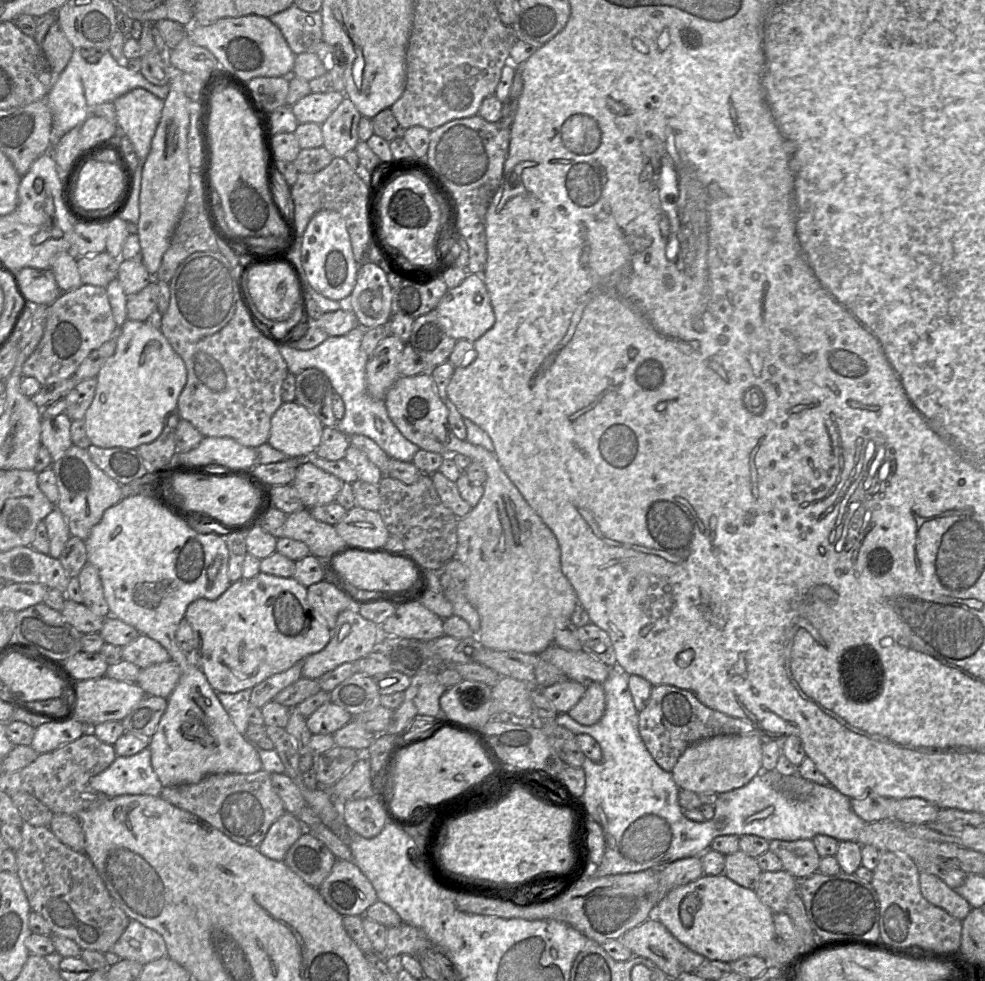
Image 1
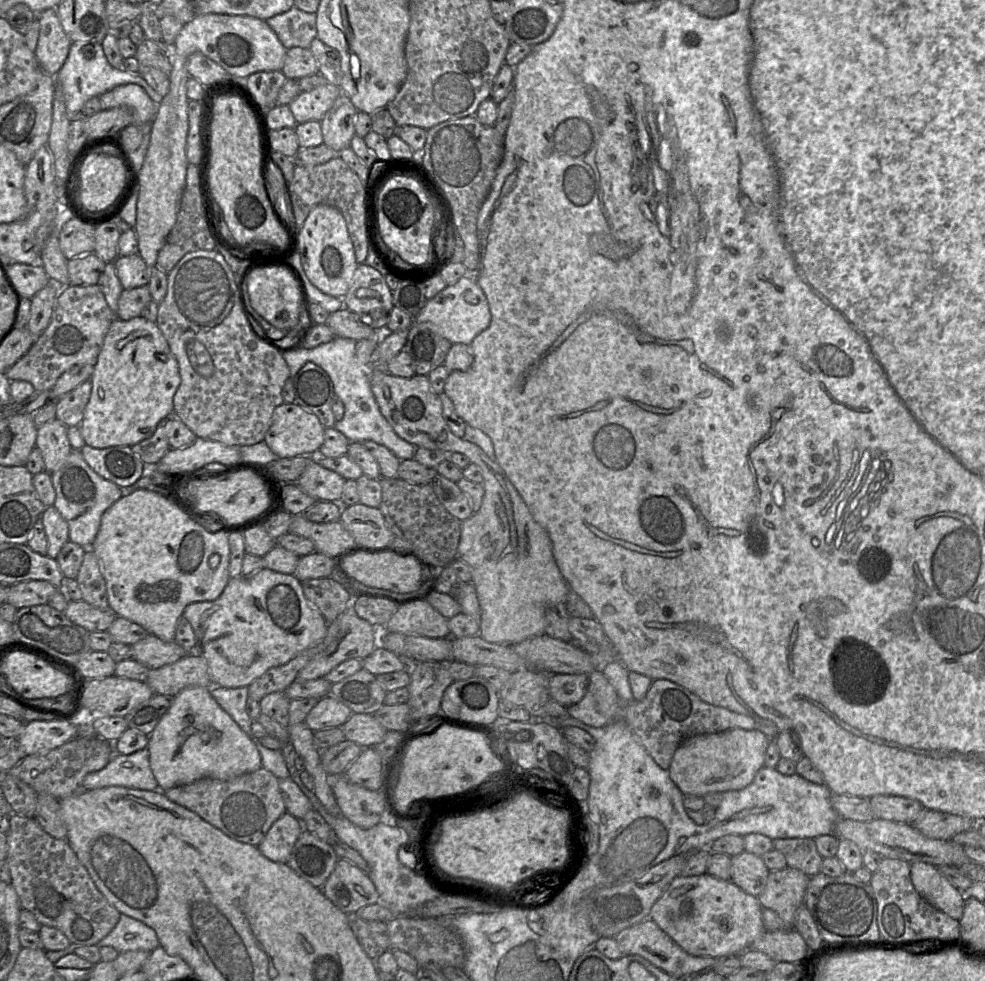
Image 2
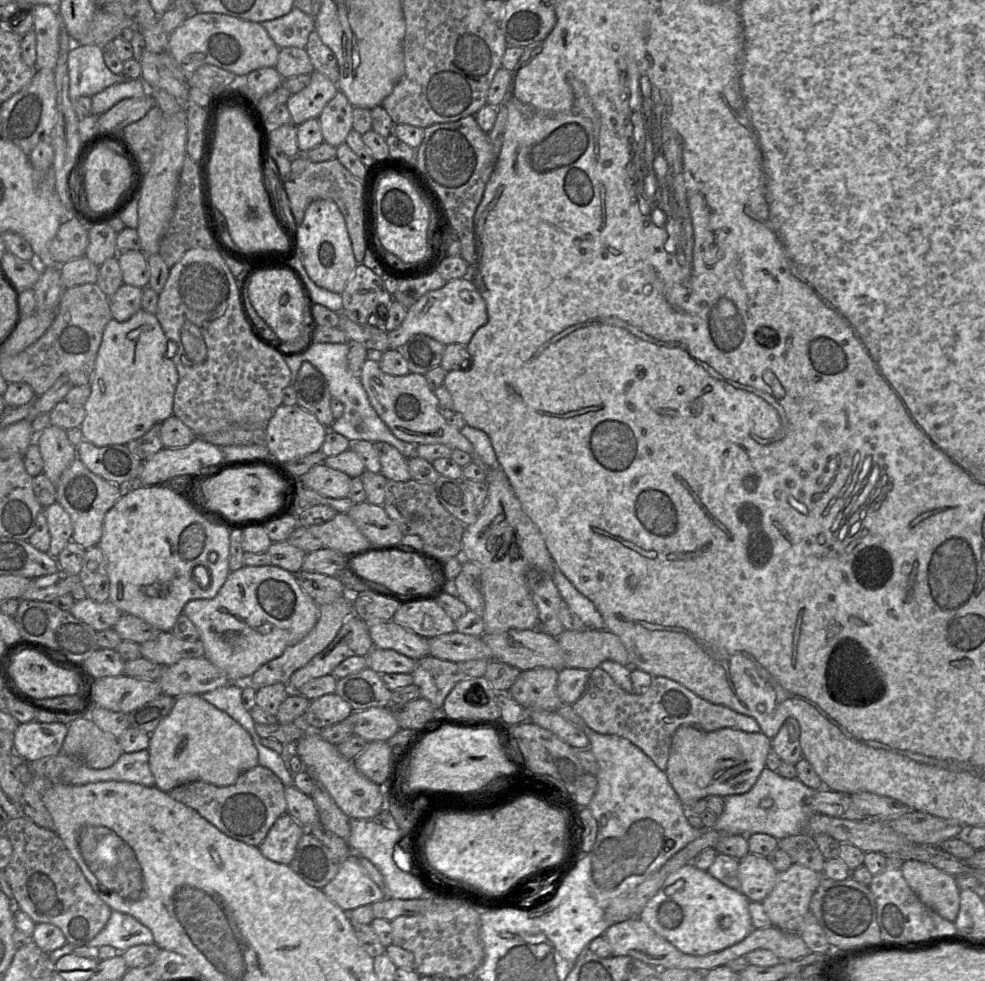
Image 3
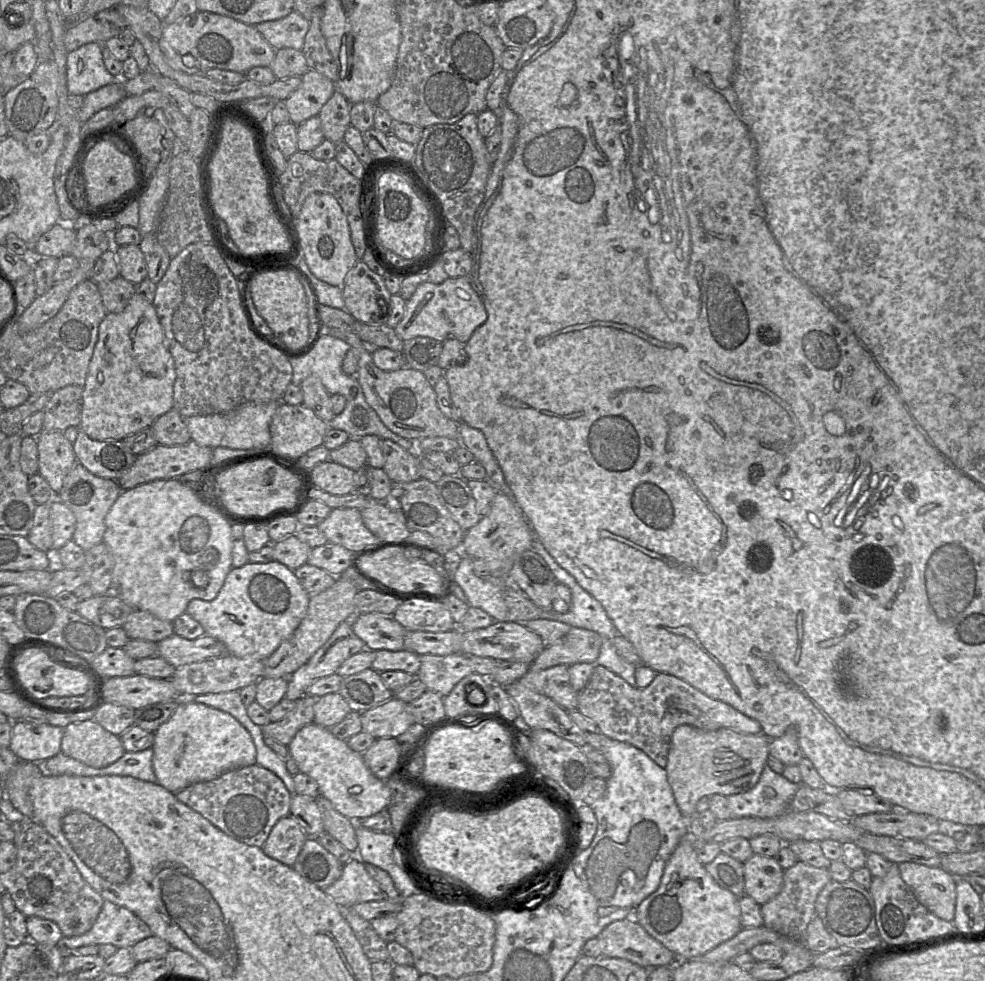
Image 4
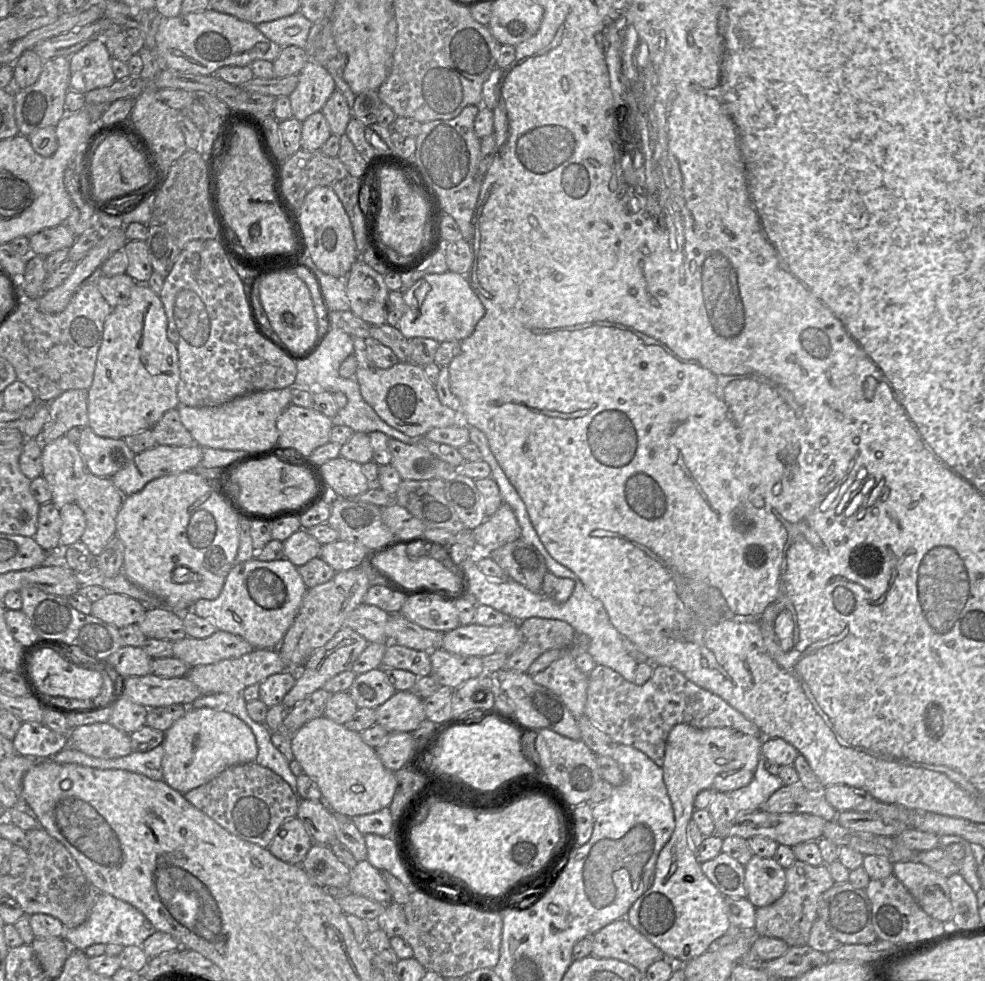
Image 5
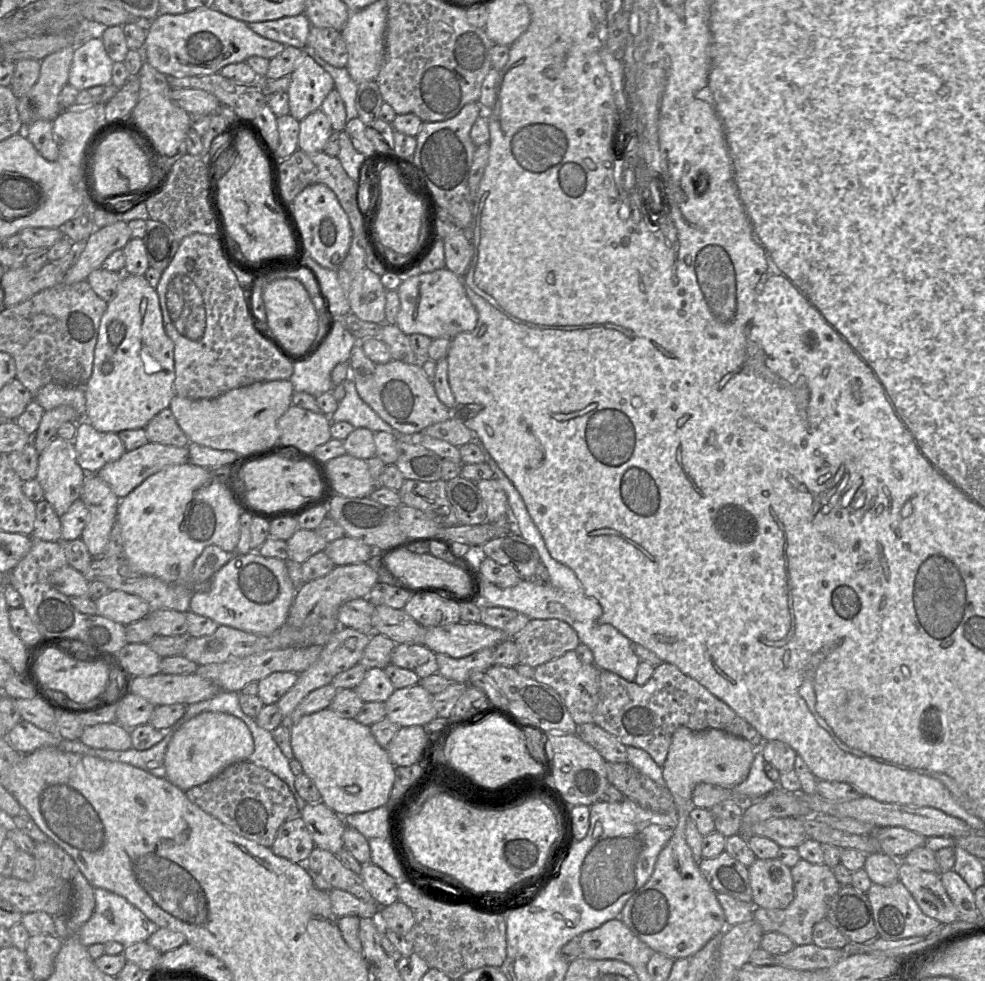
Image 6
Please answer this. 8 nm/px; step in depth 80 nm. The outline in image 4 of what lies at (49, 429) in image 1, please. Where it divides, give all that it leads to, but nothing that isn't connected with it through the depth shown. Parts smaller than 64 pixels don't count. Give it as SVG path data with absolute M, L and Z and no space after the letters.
M42 431L37 437L37 448L38 474L58 494L65 477L77 463L73 445L62 432Z

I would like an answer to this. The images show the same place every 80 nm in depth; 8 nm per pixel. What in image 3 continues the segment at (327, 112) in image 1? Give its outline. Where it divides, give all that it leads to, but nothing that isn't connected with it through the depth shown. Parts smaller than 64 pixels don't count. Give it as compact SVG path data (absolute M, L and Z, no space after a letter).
M314 71L310 75L310 83L303 90L291 95L286 106L295 126L309 119L318 119L326 104L339 91L337 84L325 75Z

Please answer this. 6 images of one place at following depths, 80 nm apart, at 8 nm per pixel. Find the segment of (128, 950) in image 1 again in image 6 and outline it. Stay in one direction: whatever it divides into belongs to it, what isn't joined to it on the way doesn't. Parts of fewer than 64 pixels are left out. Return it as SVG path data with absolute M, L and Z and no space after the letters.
M94 888L95 908L89 920L77 931L77 938L85 946L115 941L129 946L146 941L158 926L140 909L124 897L103 888Z

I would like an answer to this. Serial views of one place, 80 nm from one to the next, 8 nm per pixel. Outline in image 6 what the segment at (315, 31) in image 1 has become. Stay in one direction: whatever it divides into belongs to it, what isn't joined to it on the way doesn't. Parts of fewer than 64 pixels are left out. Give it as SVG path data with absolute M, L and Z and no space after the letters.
M304 13L277 20L247 23L247 25L266 39L298 49L306 48L311 27L314 27Z

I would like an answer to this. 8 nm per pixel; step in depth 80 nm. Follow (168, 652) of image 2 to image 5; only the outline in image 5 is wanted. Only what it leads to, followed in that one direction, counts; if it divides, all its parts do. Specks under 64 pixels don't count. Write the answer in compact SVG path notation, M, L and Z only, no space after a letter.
M221 630L205 638L185 636L174 641L172 648L173 656L188 664L189 668L237 658L254 650L244 638Z

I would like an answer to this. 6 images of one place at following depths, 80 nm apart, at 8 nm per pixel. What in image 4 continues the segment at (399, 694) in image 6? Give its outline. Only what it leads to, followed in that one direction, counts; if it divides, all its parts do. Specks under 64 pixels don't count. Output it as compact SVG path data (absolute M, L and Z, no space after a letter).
M395 697L361 712L362 731L375 739L396 738L415 723L409 703Z

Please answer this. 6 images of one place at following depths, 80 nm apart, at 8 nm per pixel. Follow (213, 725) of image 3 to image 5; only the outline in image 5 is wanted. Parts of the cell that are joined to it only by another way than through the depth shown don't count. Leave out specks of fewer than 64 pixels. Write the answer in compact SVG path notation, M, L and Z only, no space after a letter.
M212 708L188 709L164 733L163 780L182 794L216 777L225 768L255 762L258 747L251 728L237 716Z

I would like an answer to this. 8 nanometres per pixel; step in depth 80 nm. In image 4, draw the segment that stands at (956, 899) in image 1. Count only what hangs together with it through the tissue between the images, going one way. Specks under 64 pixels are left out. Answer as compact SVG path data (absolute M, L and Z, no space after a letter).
M903 862L898 864L901 877L906 885L916 896L917 900L937 917L952 922L956 911L956 878L941 867L929 867L926 865Z

